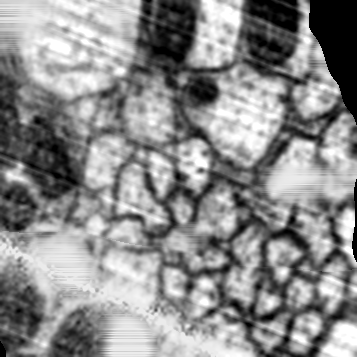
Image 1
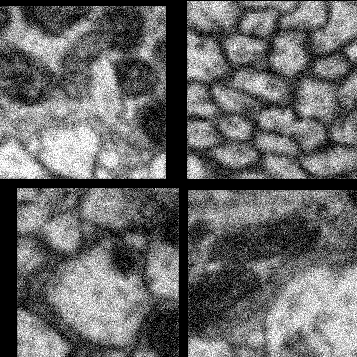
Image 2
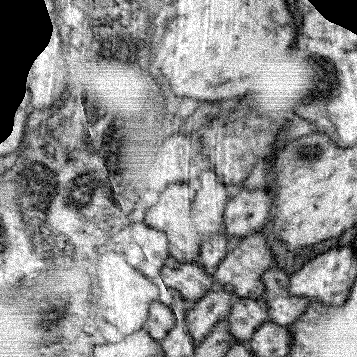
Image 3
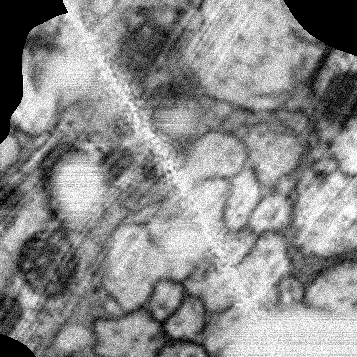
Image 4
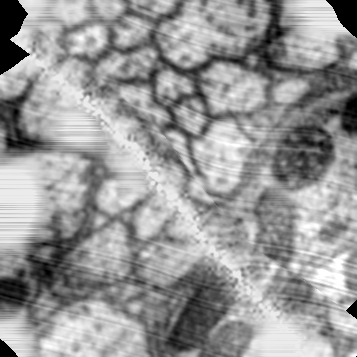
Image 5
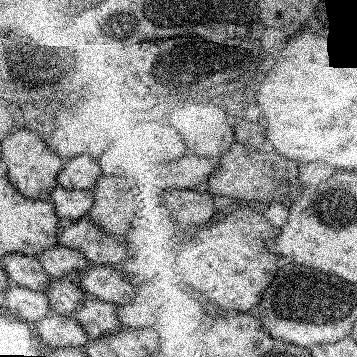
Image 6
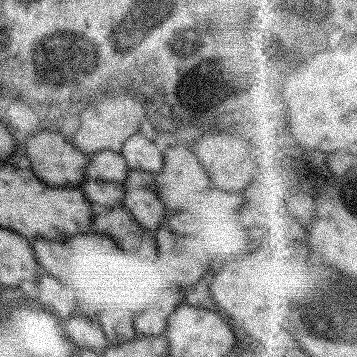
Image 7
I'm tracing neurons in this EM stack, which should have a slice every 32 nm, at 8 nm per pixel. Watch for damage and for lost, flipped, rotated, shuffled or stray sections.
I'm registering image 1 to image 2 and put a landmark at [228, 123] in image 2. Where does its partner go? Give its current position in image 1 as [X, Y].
[296, 297]

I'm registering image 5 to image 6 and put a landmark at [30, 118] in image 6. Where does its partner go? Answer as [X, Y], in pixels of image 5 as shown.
[262, 119]

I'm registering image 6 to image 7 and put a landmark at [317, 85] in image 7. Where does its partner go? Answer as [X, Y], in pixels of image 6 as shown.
[290, 93]

